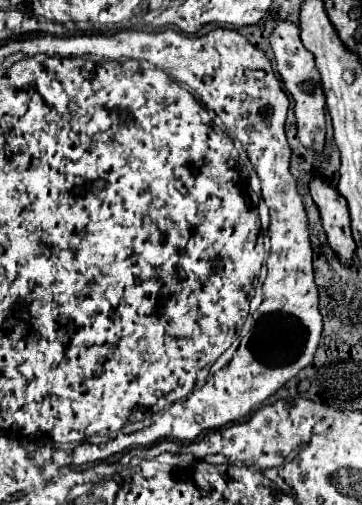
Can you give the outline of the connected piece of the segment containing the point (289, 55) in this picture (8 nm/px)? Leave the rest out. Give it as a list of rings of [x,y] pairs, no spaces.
[[[280,21],[272,35],[270,35],[270,47],[274,51],[276,69],[284,81],[286,91],[296,101],[294,111],[298,119],[298,139],[306,147],[314,147],[316,151],[324,149],[324,133],[326,133],[326,97],[322,91],[322,79],[316,71],[316,63],[312,53],[302,45],[300,41],[300,29],[292,21]]]

